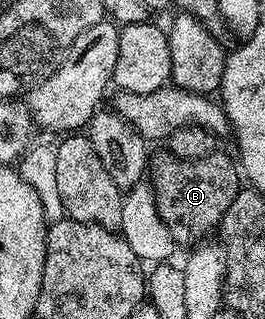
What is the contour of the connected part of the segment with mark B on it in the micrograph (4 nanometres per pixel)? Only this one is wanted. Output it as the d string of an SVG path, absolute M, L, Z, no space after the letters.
M222 150L200 160L188 162L167 152L161 154L150 164L150 176L156 179L155 185L158 187L156 207L177 245L195 245L203 239L202 236L219 227L226 209L234 202L234 196L242 188L239 167L233 157L231 160Z

